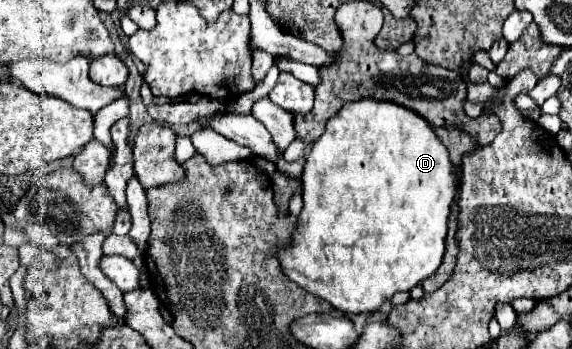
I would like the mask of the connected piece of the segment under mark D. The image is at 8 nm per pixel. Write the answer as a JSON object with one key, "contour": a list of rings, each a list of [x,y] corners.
{"contour":[[[348,101],[326,123],[326,131],[312,143],[302,171],[304,207],[298,215],[290,245],[278,251],[282,273],[306,291],[322,297],[334,309],[358,315],[372,313],[398,291],[410,291],[442,263],[450,205],[460,179],[452,173],[448,149],[434,135],[428,121],[390,101]]]}

